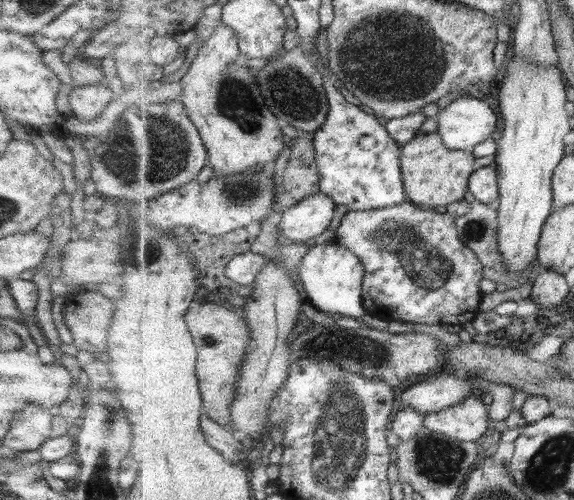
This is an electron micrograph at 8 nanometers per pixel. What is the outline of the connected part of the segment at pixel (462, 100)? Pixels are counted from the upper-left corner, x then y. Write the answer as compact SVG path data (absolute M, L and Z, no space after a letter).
M462 95L436 116L437 133L451 149L473 152L497 129L497 113L486 99Z

